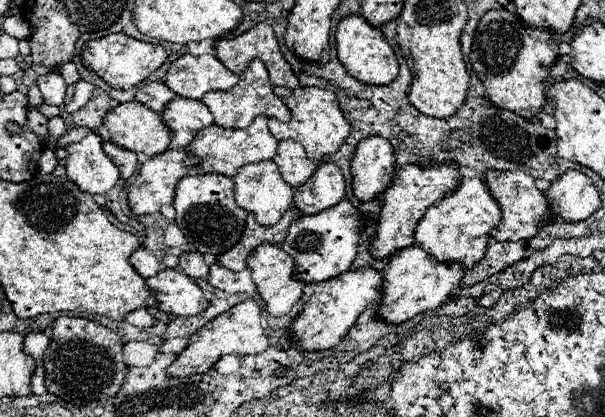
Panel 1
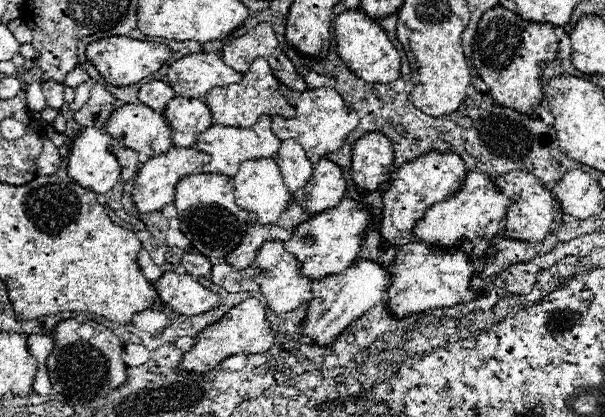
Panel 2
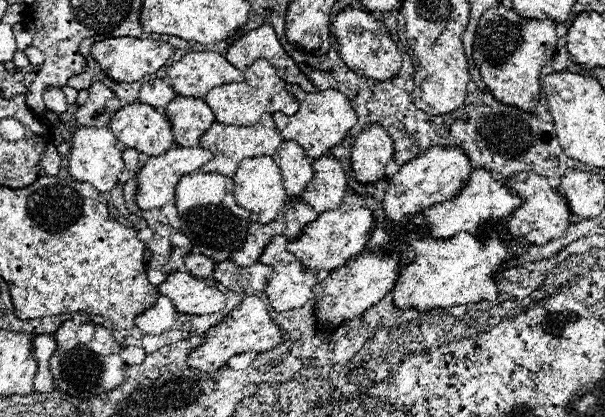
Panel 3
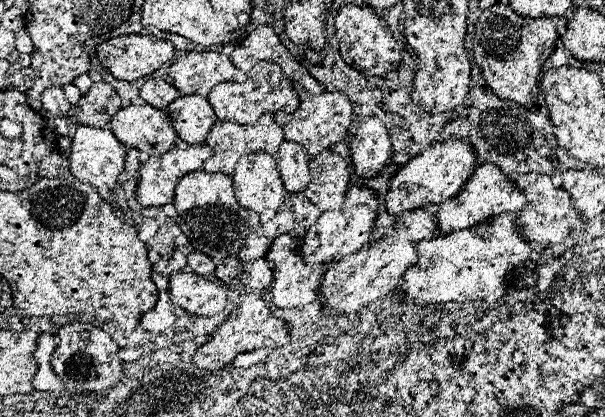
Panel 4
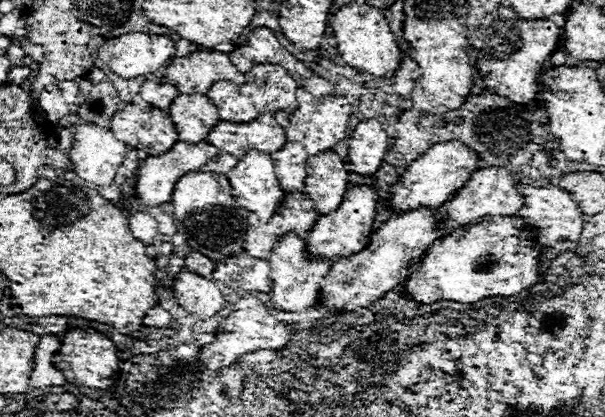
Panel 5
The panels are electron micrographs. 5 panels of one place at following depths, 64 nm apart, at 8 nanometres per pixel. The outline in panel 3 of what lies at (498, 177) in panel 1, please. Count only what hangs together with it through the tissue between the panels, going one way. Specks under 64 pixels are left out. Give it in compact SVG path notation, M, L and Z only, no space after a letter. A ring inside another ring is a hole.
M520 172L520 174L512 176L510 180L506 180L506 186L516 198L522 200L522 204L510 212L508 232L512 236L540 246L540 244L546 244L554 238L560 238L566 232L566 228L570 224L568 204L556 190L552 190L552 186L548 184L548 180L544 176L538 176L532 172Z

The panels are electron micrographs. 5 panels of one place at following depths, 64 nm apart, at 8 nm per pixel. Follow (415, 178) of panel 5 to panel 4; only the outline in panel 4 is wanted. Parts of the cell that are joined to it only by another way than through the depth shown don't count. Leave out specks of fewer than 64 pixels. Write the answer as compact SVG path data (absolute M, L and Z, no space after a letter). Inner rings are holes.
M450 140L444 144L436 142L424 148L424 152L416 154L406 166L402 166L394 174L386 194L386 208L392 216L402 216L404 212L412 212L418 208L434 210L438 204L452 200L460 192L460 188L464 186L474 168L476 158L472 150L462 150L458 140Z

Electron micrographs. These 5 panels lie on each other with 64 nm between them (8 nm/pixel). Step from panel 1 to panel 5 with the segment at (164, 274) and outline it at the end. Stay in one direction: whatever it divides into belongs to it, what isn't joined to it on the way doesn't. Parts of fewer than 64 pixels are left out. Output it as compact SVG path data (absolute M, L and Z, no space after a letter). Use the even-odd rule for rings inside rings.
M184 270L176 276L174 292L180 304L198 316L216 316L224 306L224 294L220 286L214 280L190 270Z

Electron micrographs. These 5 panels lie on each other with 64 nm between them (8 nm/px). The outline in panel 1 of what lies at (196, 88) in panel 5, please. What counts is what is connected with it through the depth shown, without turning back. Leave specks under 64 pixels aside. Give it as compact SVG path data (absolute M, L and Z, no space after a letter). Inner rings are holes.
M184 54L174 60L166 74L166 86L182 98L202 100L206 92L228 90L238 84L240 76L230 72L216 56Z

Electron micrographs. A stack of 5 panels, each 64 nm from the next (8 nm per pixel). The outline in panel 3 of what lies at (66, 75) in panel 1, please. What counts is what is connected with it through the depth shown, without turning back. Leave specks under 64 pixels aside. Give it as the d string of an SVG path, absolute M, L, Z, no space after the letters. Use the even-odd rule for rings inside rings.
M80 72L80 74L76 74L68 80L68 86L76 88L76 90L88 90L90 84L92 84L92 74L90 72Z

